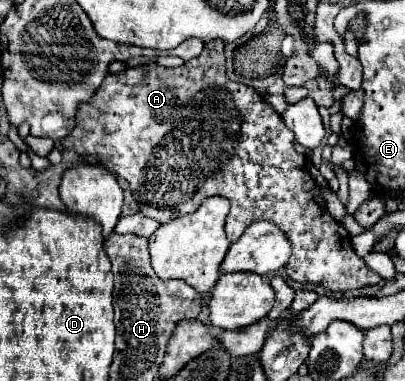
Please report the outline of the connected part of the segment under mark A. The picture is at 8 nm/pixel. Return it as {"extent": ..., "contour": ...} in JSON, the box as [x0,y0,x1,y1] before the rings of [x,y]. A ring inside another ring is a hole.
{"extent":[64,39,382,293],"contour":[[[220,39],[206,43],[200,57],[176,69],[148,63],[110,73],[92,99],[78,107],[76,127],[64,143],[66,147],[72,145],[82,157],[90,155],[114,175],[124,177],[130,191],[136,195],[140,213],[158,223],[168,223],[184,213],[196,211],[198,203],[208,195],[222,195],[232,203],[232,211],[225,223],[227,238],[232,243],[250,223],[262,219],[272,221],[286,233],[294,247],[284,269],[296,283],[324,283],[328,291],[344,293],[366,285],[378,285],[382,279],[354,253],[348,231],[344,231],[344,227],[340,227],[340,223],[326,211],[318,191],[314,193],[314,179],[306,169],[306,157],[296,153],[294,135],[284,125],[282,117],[254,87],[234,83],[226,77],[224,43]]]}

